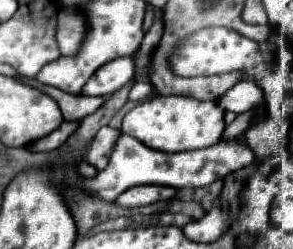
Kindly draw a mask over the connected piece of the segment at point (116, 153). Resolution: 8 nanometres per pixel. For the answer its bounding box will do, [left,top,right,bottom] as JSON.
[86,134,256,202]

